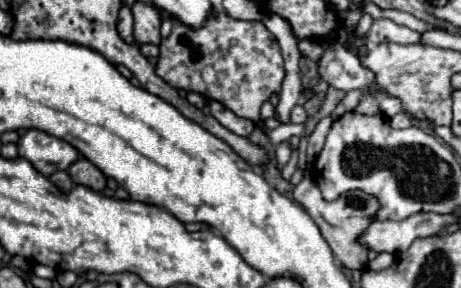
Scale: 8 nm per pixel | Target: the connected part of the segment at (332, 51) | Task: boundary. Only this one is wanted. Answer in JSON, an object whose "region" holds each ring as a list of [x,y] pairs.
{"region":[[[332,44],[326,48],[318,62],[318,72],[322,80],[344,92],[366,88],[376,82],[376,74],[362,64],[362,58],[348,52],[342,44]]]}

